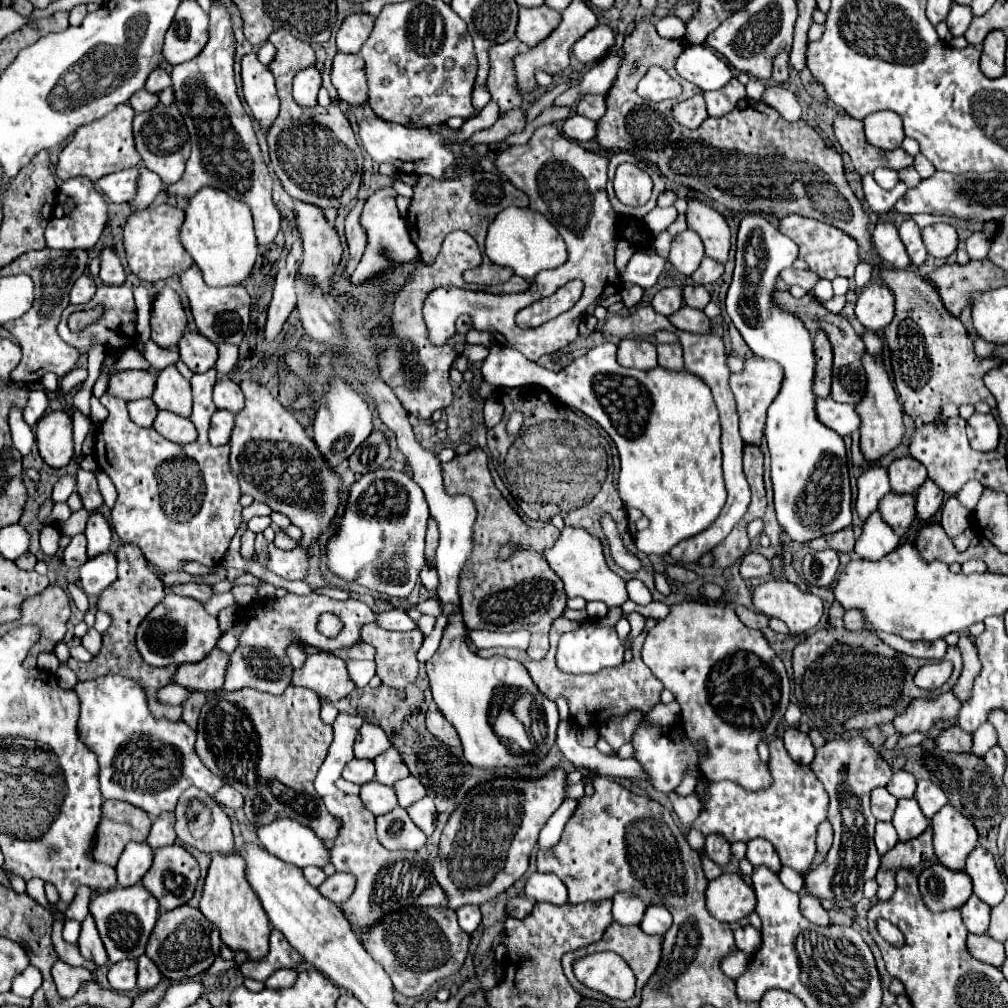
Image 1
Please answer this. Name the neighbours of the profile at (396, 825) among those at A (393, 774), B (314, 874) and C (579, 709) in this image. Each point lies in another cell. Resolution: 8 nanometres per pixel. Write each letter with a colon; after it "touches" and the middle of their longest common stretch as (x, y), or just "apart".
A: apart
B: apart
C: apart

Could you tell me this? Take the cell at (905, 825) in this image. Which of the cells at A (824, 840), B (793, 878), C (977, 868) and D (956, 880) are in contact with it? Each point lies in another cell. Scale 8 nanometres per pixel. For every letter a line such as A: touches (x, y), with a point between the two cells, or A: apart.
A: apart
B: apart
C: apart
D: apart

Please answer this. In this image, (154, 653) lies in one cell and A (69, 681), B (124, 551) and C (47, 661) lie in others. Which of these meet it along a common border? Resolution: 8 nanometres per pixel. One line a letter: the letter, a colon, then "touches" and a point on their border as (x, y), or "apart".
A: apart
B: touches (137, 647)
C: apart

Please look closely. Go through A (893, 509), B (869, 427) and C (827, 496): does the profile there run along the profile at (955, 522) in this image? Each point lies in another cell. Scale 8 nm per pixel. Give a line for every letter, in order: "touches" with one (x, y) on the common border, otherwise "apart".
A: apart
B: apart
C: apart

